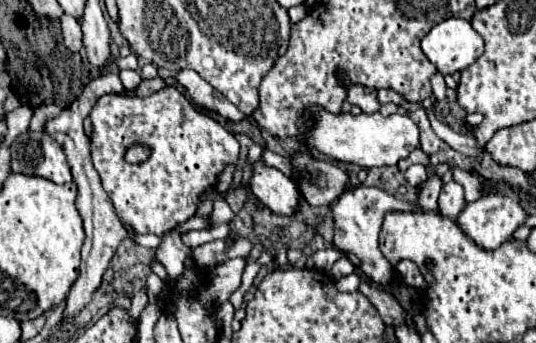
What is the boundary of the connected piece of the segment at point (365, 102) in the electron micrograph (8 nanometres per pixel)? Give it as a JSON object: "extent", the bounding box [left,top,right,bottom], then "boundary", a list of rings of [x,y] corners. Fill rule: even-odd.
{"extent":[336,70,380,112],"boundary":[[[338,70],[336,78],[346,88],[348,102],[360,106],[364,112],[378,112],[380,102],[376,98],[376,90],[374,88],[368,88],[368,86],[362,86],[362,84],[354,84],[344,70]]]}

